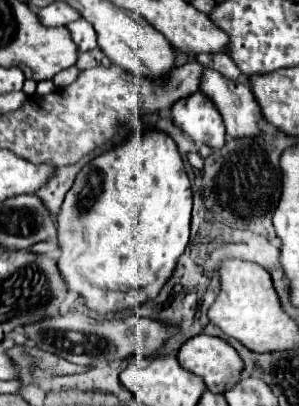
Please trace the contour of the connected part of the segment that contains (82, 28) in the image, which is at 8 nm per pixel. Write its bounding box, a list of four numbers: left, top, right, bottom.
[66,19,96,51]

